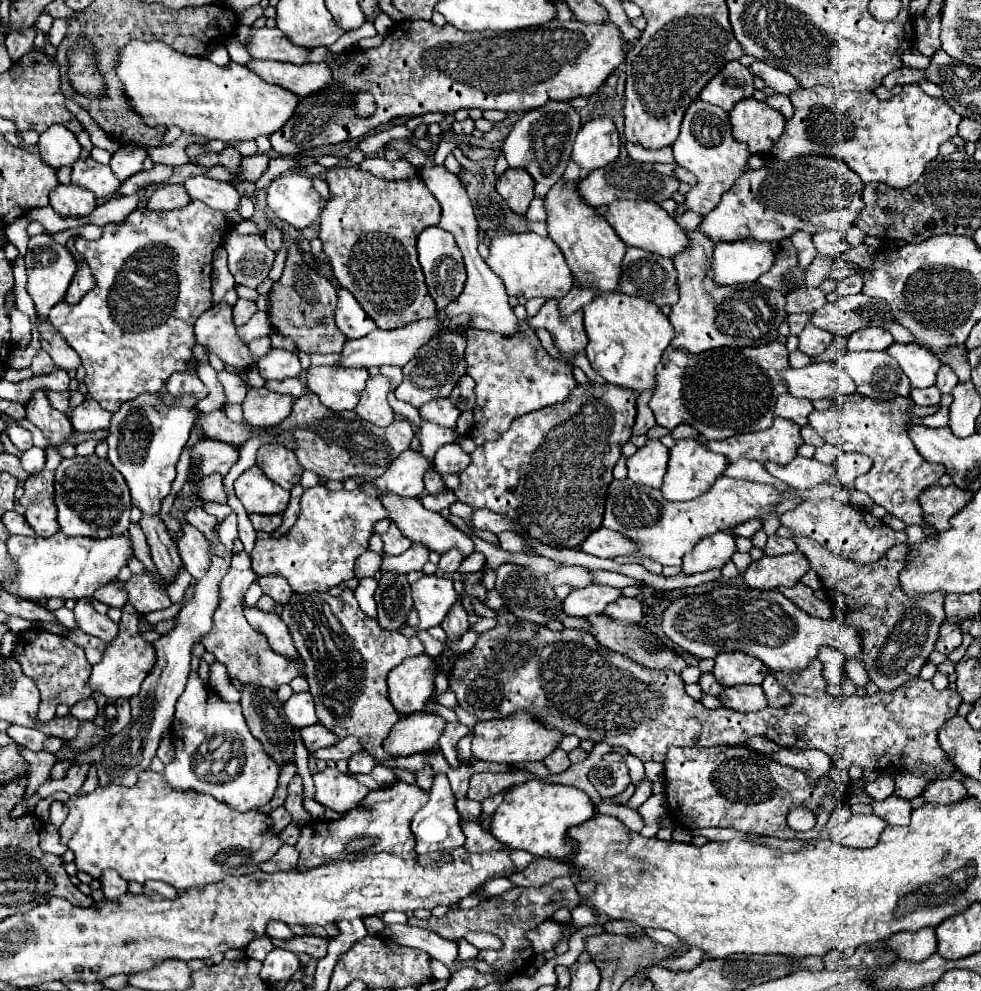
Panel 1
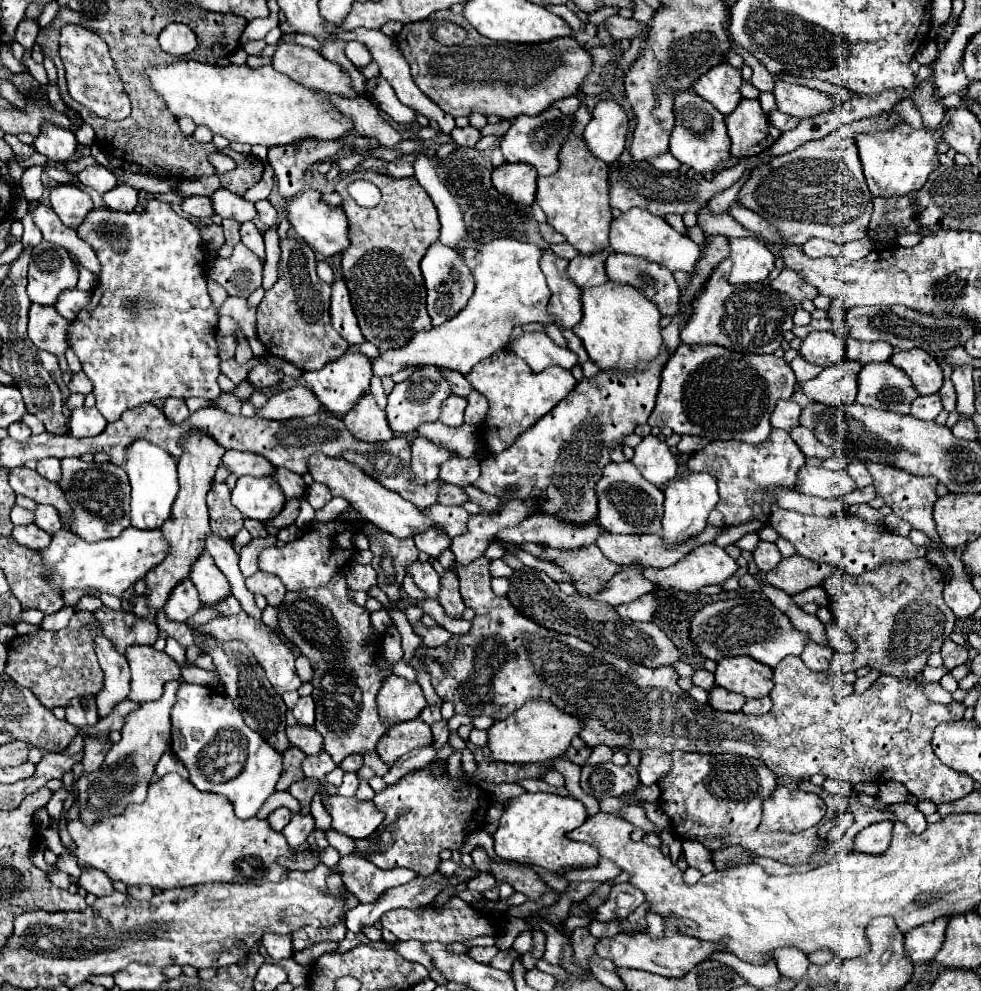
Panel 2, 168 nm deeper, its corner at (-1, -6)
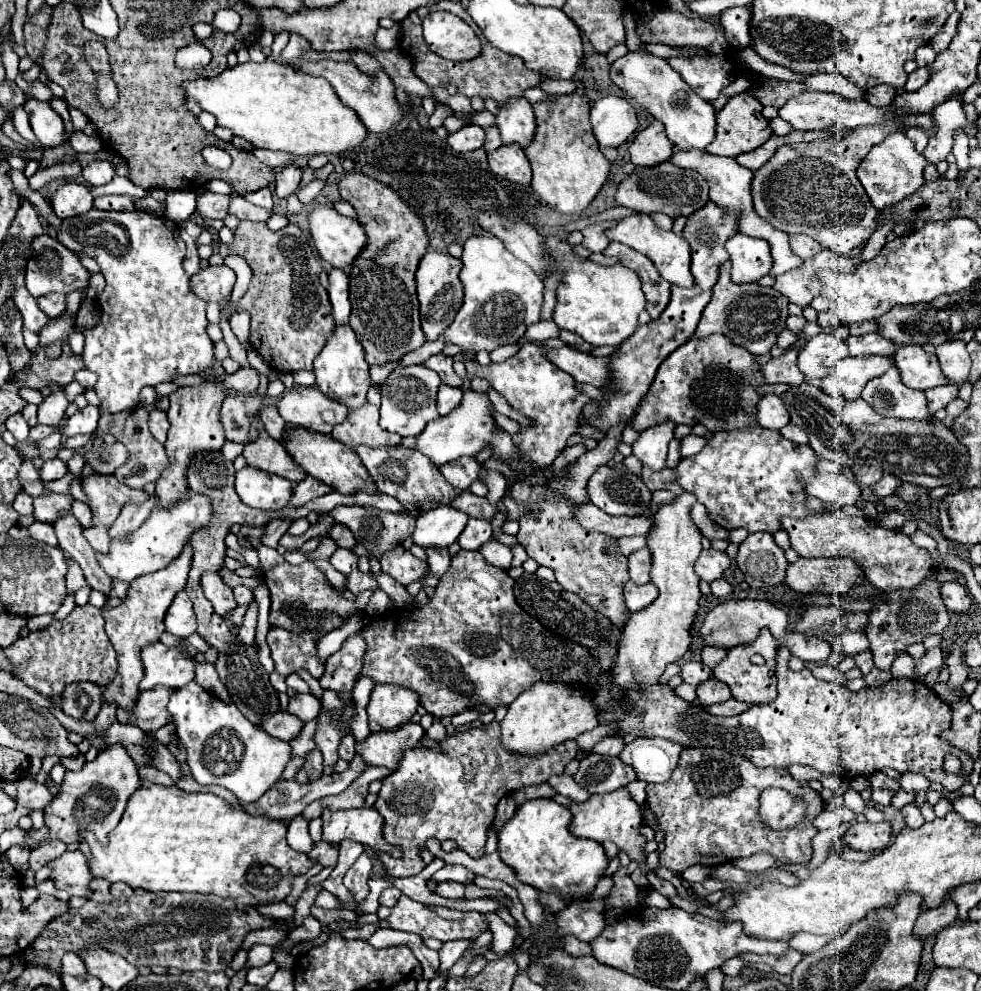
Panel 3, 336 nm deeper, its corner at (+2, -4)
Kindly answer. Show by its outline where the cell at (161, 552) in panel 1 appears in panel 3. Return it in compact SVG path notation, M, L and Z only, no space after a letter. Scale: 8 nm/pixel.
M180 591L174 597L172 605L166 611L164 625L166 625L166 631L176 637L188 637L196 631L196 615L192 611L192 601L188 593Z

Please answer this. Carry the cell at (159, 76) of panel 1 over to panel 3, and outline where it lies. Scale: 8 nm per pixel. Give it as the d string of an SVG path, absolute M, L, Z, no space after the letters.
M266 59L262 63L242 63L236 65L234 69L226 69L216 77L196 77L188 79L182 83L182 91L186 99L196 99L202 111L208 111L216 117L216 125L230 129L234 135L250 141L254 147L260 149L272 149L272 151L286 151L296 157L310 157L318 153L342 153L358 143L364 141L366 137L366 127L358 119L358 115L352 109L346 109L330 83L322 77L310 77L304 73L296 73L292 65L284 65L280 61Z

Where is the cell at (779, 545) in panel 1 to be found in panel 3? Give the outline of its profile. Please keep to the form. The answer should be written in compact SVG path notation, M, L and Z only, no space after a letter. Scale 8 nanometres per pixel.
M750 533L738 551L738 567L750 587L782 583L788 561L770 533Z

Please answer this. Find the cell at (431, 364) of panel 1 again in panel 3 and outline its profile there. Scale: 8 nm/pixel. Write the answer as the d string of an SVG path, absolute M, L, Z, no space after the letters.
M410 365L410 367L396 367L388 377L386 383L380 387L382 391L382 405L380 405L380 427L392 433L398 433L400 437L414 437L422 433L422 429L438 419L436 411L436 391L440 387L438 373L422 367L422 365Z

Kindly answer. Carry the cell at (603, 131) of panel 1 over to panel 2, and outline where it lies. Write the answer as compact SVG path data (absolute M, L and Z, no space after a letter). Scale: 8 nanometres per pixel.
M599 101L593 109L591 121L583 131L589 151L601 161L615 163L625 149L629 131L629 115L617 101Z

